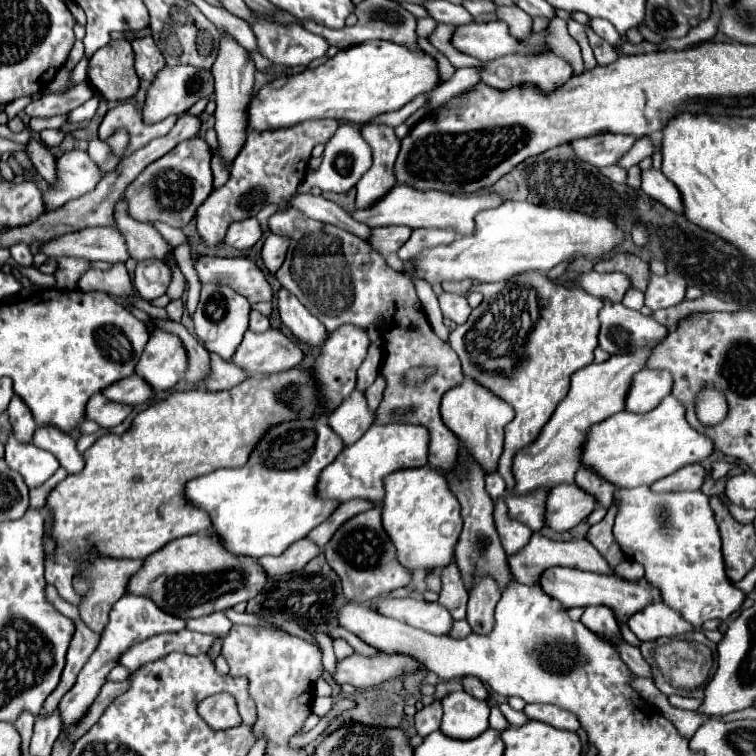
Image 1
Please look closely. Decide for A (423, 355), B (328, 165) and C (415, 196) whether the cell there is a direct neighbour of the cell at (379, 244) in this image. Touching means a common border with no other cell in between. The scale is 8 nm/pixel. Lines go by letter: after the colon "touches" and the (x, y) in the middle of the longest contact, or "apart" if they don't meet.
A: touches (373, 248)
B: apart
C: touches (393, 224)

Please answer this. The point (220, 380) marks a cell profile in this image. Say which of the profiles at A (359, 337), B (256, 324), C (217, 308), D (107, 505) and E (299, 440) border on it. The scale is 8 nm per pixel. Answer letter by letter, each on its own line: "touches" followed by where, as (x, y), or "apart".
A: apart
B: apart
C: touches (219, 356)
D: touches (222, 389)
E: apart

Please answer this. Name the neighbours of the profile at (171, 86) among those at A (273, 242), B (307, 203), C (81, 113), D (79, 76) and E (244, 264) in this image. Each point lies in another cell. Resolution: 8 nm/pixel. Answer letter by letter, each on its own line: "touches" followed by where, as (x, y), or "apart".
A: apart
B: apart
C: apart
D: apart
E: apart

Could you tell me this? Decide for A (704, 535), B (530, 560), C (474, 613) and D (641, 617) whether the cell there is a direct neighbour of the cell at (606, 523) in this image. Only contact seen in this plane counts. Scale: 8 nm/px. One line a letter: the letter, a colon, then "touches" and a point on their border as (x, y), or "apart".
A: touches (613, 533)
B: touches (599, 553)
C: apart
D: apart

